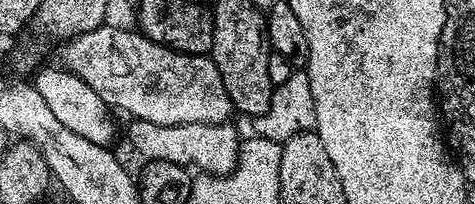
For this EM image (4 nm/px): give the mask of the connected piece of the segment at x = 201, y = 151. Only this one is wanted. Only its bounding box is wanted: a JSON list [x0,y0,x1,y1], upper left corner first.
[127,120,242,176]

